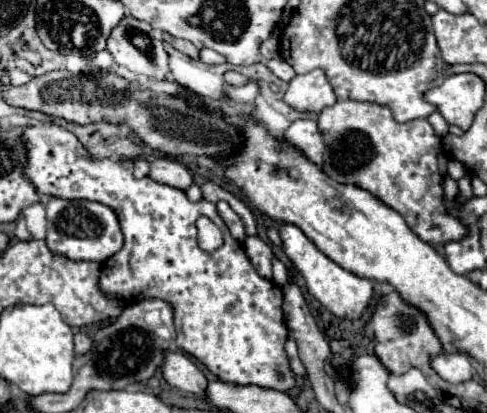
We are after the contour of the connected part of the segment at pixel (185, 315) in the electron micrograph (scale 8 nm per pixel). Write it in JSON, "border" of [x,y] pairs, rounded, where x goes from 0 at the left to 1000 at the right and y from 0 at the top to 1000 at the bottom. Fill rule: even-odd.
{"border":[[[105,293],[51,308],[43,322],[43,351],[55,366],[55,400],[47,409],[47,424],[68,443],[68,453],[80,467],[129,482],[183,482],[203,492],[244,487],[240,525],[248,540],[257,593],[244,613],[236,613],[224,632],[211,637],[203,690],[216,714],[248,719],[257,734],[277,734],[314,719],[347,729],[359,743],[363,840],[405,864],[441,913],[450,913],[462,927],[520,932],[520,913],[602,913],[581,850],[581,831],[589,826],[589,792],[577,753],[581,734],[577,695],[528,666],[511,622],[503,617],[499,588],[474,574],[466,545],[450,525],[437,492],[421,482],[392,492],[372,458],[331,448],[310,429],[277,433],[269,414],[269,385],[187,390],[187,380],[179,375],[175,356],[158,341],[158,332]],[[409,521],[429,525],[458,559],[462,588],[454,603],[437,613],[409,603],[400,550]]]}

